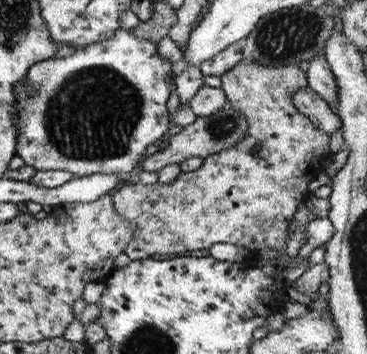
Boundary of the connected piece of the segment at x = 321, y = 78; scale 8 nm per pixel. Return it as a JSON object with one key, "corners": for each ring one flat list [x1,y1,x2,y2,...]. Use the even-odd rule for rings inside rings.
{"corners":[[317,54,309,60,306,70,307,86,313,89,327,104,337,100,337,85,327,65,324,54]]}

